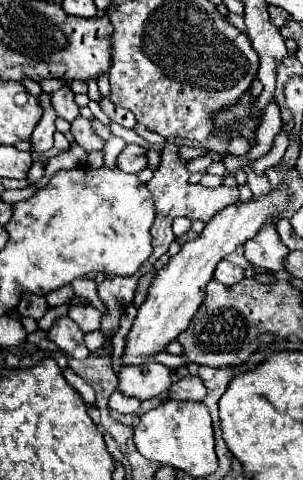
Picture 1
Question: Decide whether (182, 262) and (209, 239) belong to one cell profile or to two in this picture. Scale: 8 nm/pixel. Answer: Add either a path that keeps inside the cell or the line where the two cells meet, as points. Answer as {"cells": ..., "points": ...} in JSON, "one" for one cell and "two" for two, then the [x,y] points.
{"cells":"one","points":[[186,256]]}

